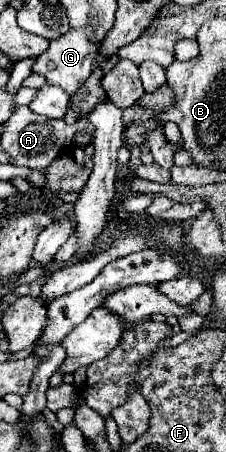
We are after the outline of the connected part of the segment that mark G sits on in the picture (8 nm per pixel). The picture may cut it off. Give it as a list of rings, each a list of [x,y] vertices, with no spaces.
[[[87,25],[87,29],[69,29],[67,35],[57,37],[55,41],[49,43],[49,49],[37,57],[33,71],[47,77],[49,85],[59,85],[65,93],[71,95],[75,93],[79,83],[93,73],[99,47],[101,45],[95,45],[95,41],[91,41],[91,25]]]

